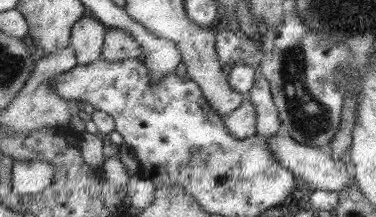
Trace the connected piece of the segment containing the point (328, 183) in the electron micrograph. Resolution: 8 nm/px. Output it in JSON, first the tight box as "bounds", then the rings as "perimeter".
{"bounds":[265,133,356,192],"perimeter":[[[284,133],[265,138],[284,168],[289,169],[296,177],[302,178],[310,186],[309,190],[324,190],[327,192],[341,192],[356,183],[355,174],[350,174],[341,161],[335,161],[331,155],[331,146],[304,146]]]}

